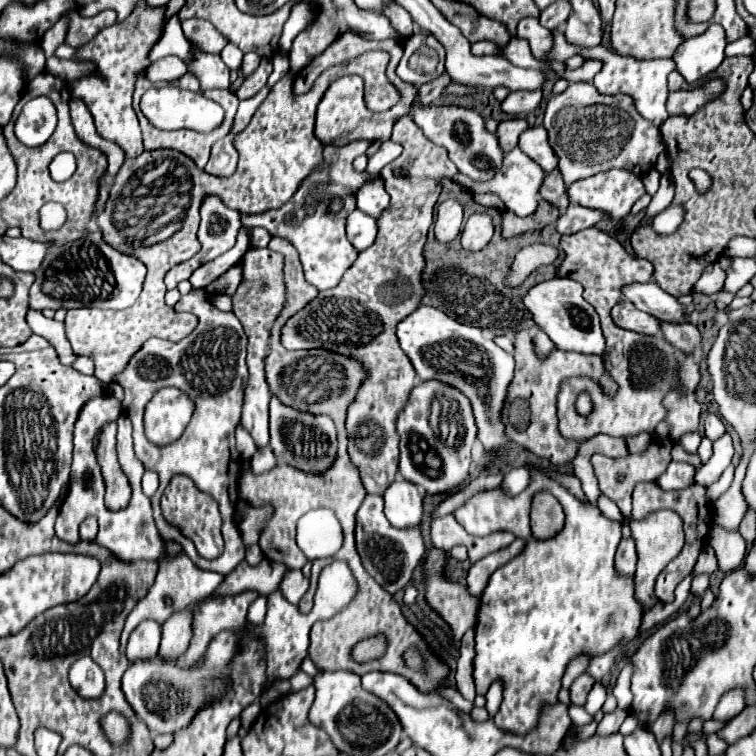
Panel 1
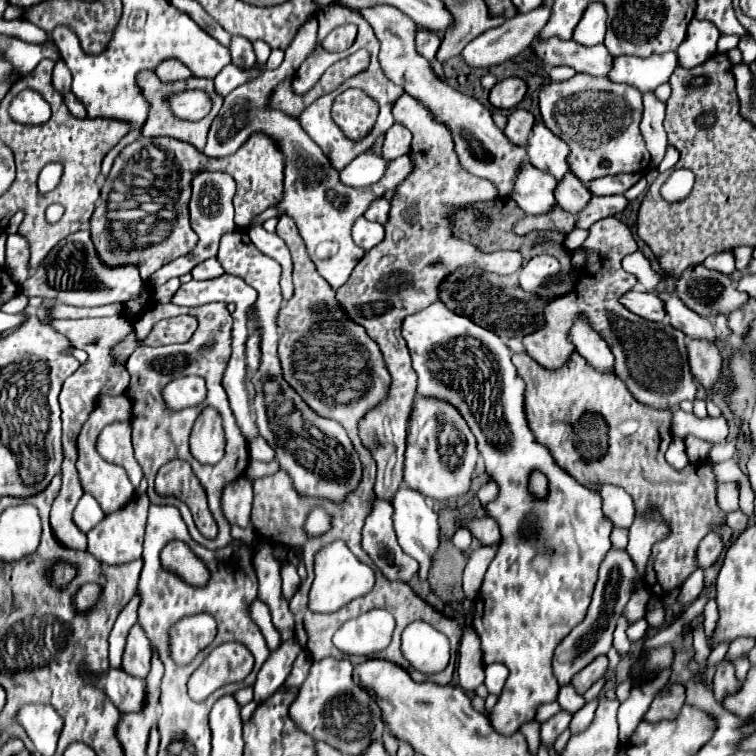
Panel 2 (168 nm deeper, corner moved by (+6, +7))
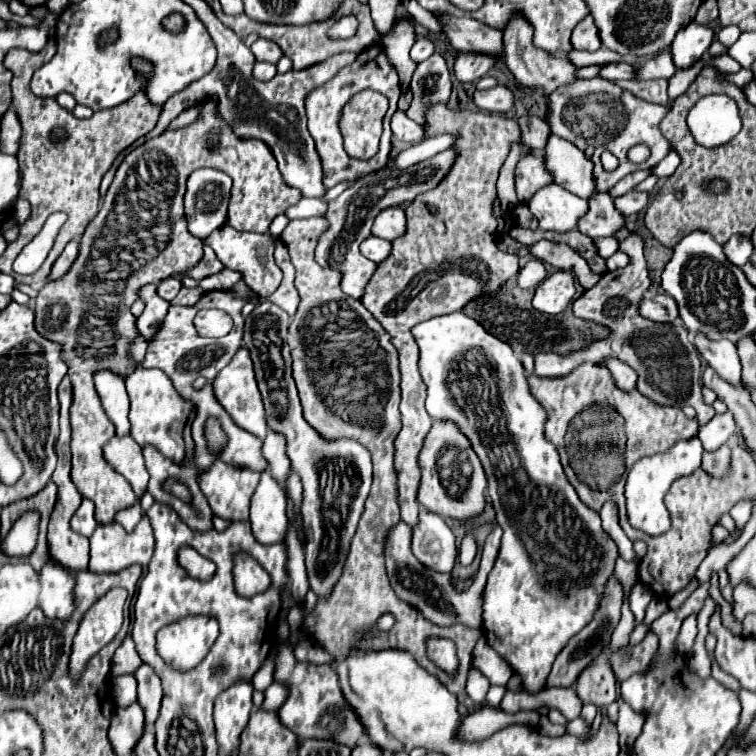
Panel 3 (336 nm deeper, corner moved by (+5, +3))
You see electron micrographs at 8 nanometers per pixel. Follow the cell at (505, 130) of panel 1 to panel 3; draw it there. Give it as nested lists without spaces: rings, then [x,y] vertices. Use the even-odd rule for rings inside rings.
[[[519,117],[521,127],[521,143],[533,151],[543,151],[547,137],[551,135],[549,125],[545,119],[539,117]]]

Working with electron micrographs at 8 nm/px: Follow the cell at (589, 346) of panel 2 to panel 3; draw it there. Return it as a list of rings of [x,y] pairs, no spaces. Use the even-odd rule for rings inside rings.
[[[605,359],[605,361],[603,361],[603,365],[605,365],[605,369],[609,369],[609,373],[613,375],[613,381],[617,383],[617,387],[619,387],[619,389],[623,389],[623,391],[635,389],[637,373],[635,373],[629,365],[621,363],[619,359]]]

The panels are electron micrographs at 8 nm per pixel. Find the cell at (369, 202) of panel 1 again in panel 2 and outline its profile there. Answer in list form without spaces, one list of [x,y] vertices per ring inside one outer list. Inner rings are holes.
[[[382,197],[382,199],[376,199],[376,203],[372,203],[372,207],[366,211],[366,219],[368,221],[376,221],[380,225],[384,225],[388,221],[388,213],[390,213],[390,203]]]

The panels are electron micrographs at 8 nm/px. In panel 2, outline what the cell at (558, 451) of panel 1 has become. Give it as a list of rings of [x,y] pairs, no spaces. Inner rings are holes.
[[[514,353],[512,361],[518,375],[526,381],[528,425],[532,427],[536,441],[550,447],[556,463],[580,485],[590,487],[592,491],[598,491],[604,483],[622,487],[632,497],[636,515],[644,517],[658,511],[668,523],[668,537],[652,547],[644,573],[644,587],[654,597],[664,597],[674,591],[698,569],[698,543],[726,521],[726,513],[716,503],[718,481],[714,475],[714,463],[704,461],[704,473],[697,473],[700,464],[688,464],[682,471],[672,469],[664,459],[672,441],[672,409],[658,411],[638,403],[620,377],[600,375],[582,355],[572,353],[572,359],[556,371],[540,367],[526,353]],[[584,411],[596,411],[596,415],[608,419],[608,451],[600,455],[600,463],[580,463],[586,461],[584,455],[590,455],[588,447],[586,453],[580,453],[576,447],[574,427]]]

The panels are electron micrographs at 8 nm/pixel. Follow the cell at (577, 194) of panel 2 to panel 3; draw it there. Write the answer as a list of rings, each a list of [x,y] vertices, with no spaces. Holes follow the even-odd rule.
[[[597,193],[589,199],[589,211],[577,223],[579,231],[587,237],[611,237],[623,225],[625,221],[615,211],[609,193]]]

